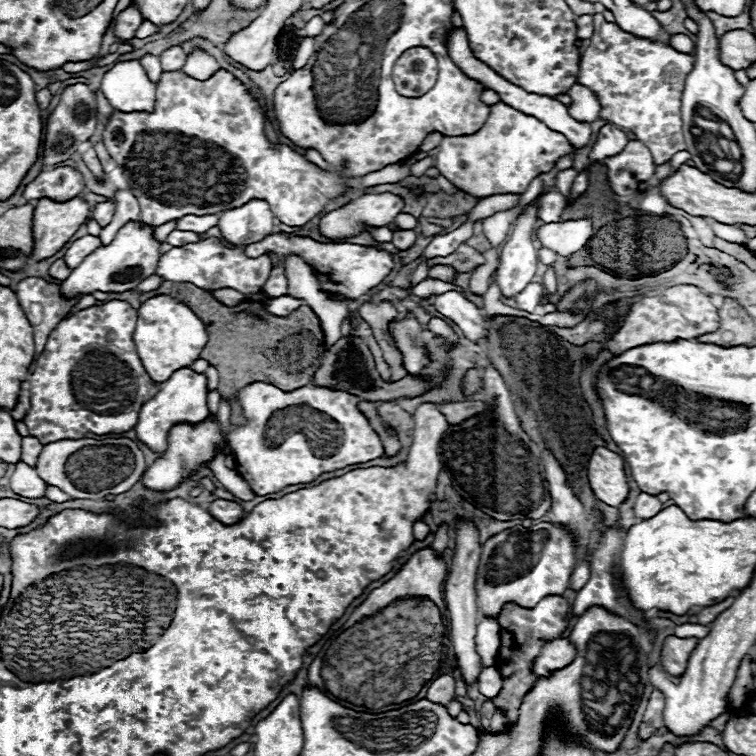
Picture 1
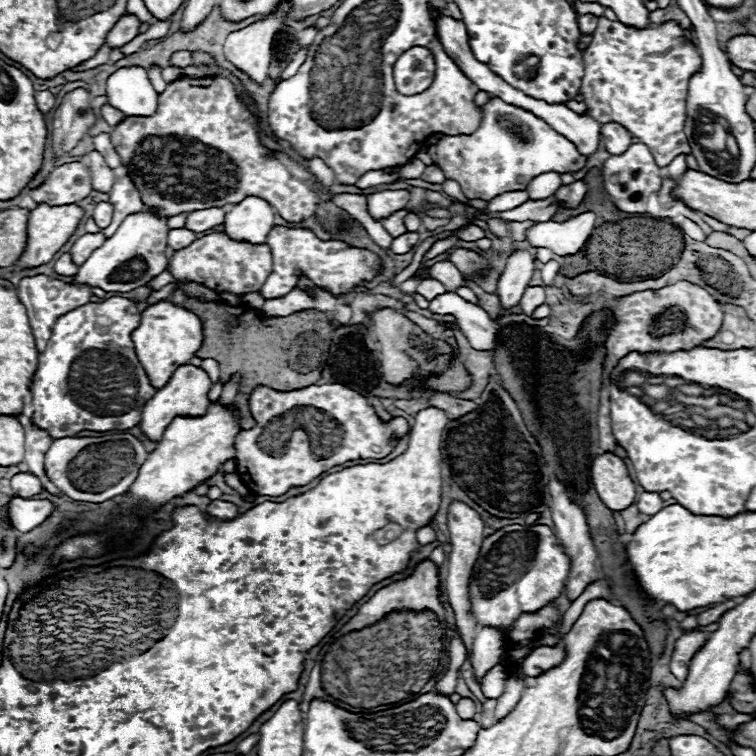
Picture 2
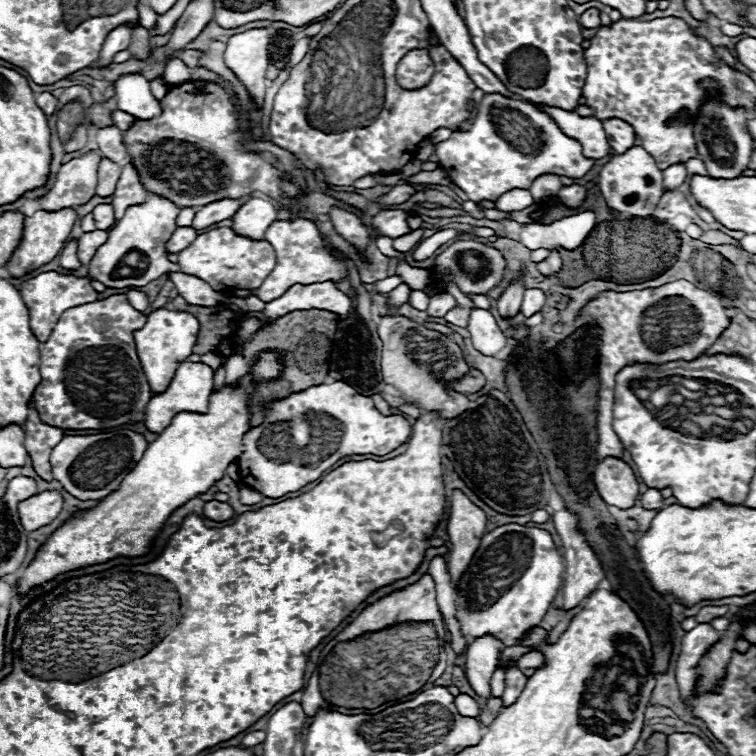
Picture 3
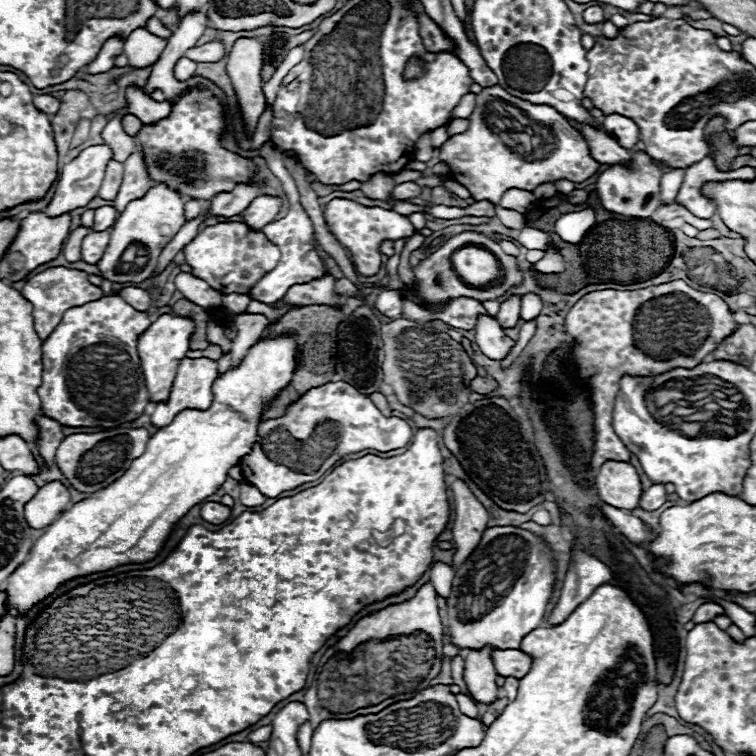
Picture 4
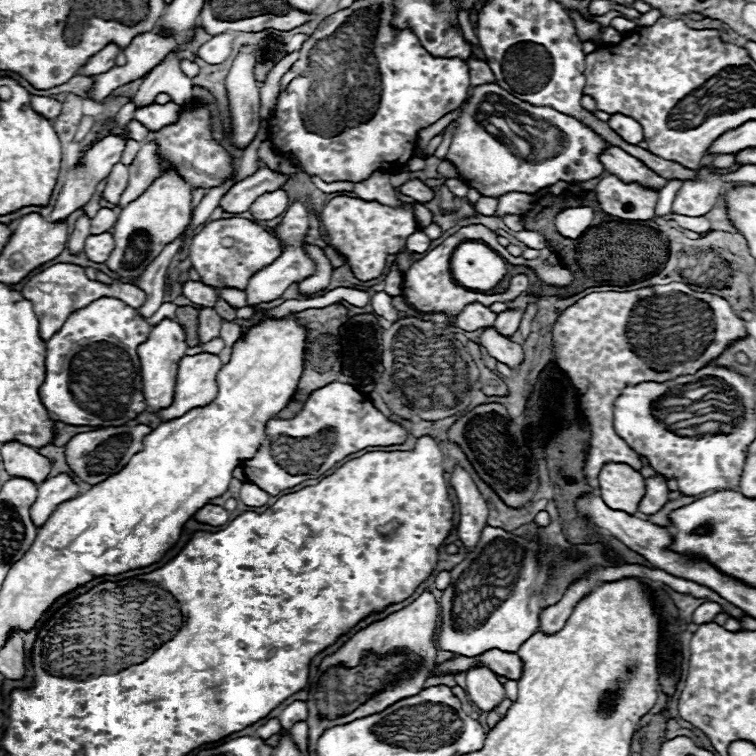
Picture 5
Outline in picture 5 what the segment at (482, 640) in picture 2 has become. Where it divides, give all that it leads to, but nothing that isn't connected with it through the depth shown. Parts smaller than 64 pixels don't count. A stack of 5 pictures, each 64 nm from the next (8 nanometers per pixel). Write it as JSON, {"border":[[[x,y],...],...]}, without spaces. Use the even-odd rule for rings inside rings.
{"border":[[[476,668],[466,674],[466,692],[476,710],[482,712],[494,710],[506,698],[504,686],[498,682],[498,676],[488,668]]]}

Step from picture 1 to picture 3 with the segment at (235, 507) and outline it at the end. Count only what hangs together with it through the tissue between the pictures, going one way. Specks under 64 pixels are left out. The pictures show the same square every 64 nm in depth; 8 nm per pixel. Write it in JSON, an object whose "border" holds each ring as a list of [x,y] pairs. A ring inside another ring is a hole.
{"border":[[[212,500],[212,502],[206,502],[204,506],[204,516],[208,520],[214,520],[214,522],[224,522],[228,518],[234,516],[234,510],[230,504],[226,502],[218,502],[218,500]]]}

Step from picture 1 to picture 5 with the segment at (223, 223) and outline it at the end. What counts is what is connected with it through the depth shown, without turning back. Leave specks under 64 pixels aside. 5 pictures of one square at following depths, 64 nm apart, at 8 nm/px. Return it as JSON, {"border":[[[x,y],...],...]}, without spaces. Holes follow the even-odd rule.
{"border":[[[274,190],[258,196],[254,204],[250,206],[250,212],[254,220],[272,220],[276,216],[282,216],[288,208],[288,192],[286,190]]]}

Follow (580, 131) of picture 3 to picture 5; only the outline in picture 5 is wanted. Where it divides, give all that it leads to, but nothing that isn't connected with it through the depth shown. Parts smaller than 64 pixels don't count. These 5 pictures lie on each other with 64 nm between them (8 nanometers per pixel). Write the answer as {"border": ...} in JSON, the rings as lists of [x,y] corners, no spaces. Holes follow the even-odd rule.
{"border":[[[610,148],[602,154],[602,164],[606,164],[606,172],[618,176],[622,182],[638,182],[644,188],[660,190],[666,186],[666,178],[658,176],[654,170],[650,170],[646,164],[642,164],[638,158],[626,154],[620,148]]]}

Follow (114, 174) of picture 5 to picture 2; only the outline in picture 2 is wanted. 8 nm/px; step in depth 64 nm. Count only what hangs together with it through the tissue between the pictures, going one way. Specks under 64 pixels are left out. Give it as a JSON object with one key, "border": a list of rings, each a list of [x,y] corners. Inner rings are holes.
{"border":[[[96,150],[86,154],[86,162],[90,164],[90,170],[92,170],[94,190],[108,194],[114,186],[114,170],[106,164],[106,160]]]}

